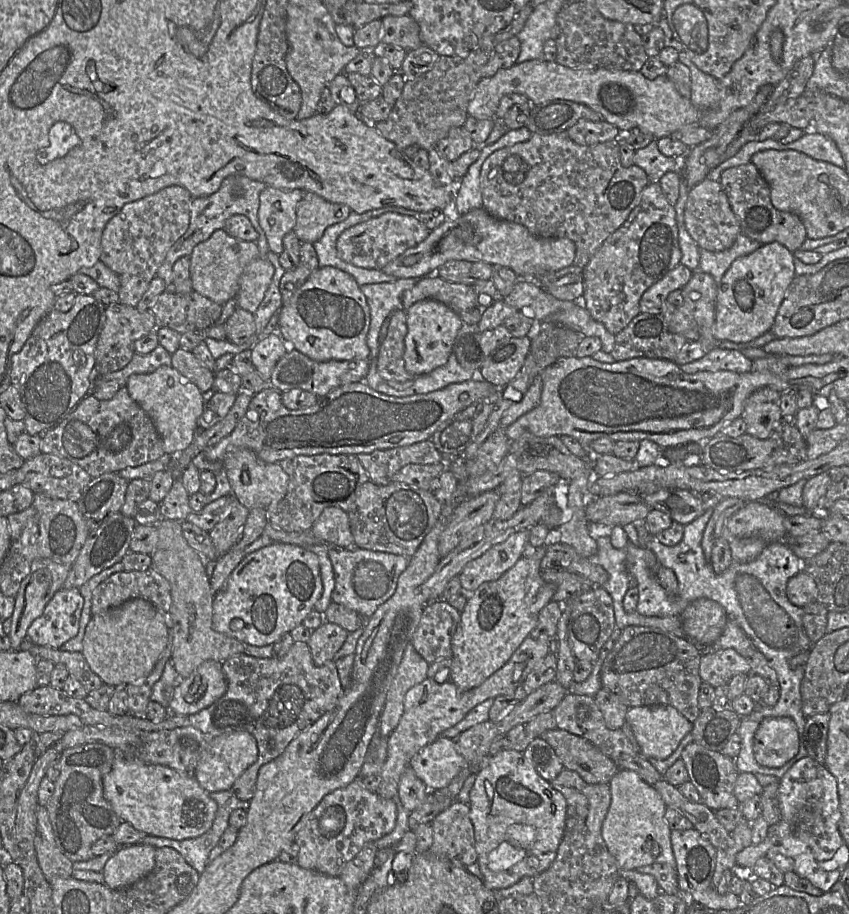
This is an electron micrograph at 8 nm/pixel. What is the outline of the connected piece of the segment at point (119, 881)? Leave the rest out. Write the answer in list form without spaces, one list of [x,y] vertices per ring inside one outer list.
[[[149,844],[120,847],[106,862],[104,882],[112,891],[126,888],[145,877],[155,865],[156,848]]]

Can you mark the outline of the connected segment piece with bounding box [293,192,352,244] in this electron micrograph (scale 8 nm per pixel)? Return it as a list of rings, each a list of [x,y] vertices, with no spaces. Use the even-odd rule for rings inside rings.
[[[304,192],[297,206],[293,232],[300,242],[313,244],[326,228],[347,218],[351,211],[345,204],[332,203],[313,192]]]

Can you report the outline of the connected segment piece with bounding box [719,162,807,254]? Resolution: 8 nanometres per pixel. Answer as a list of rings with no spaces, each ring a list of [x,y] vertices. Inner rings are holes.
[[[751,162],[724,170],[719,182],[739,221],[742,234],[761,245],[778,242],[793,254],[801,248],[807,238],[803,222],[797,215],[777,210],[772,205],[769,185]]]

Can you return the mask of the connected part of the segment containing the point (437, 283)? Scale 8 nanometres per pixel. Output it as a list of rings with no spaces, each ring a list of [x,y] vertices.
[[[431,274],[403,293],[400,310],[405,312],[414,303],[426,299],[439,301],[458,315],[479,307],[473,285],[452,283]]]

